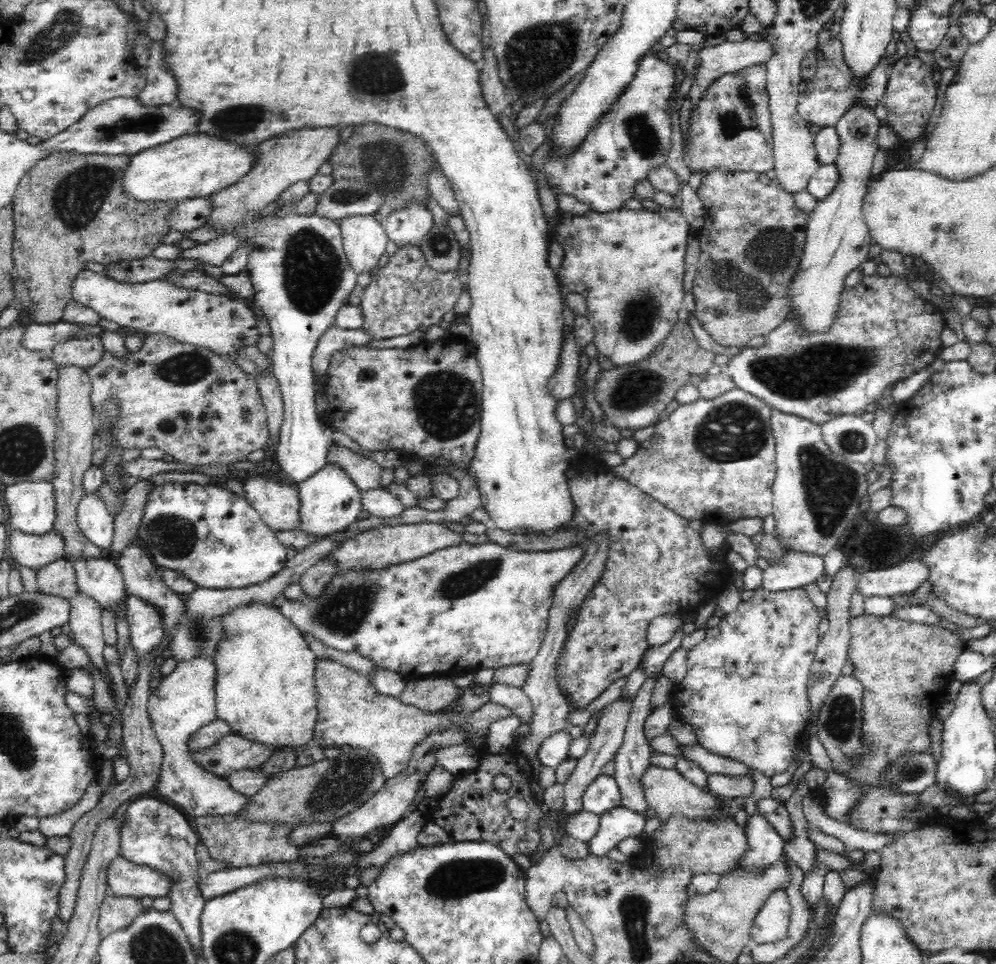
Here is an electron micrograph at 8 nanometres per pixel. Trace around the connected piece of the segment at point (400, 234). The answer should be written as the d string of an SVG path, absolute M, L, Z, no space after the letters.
M411 205L394 210L384 224L384 228L390 242L398 247L413 243L419 245L432 225L432 213L428 208Z

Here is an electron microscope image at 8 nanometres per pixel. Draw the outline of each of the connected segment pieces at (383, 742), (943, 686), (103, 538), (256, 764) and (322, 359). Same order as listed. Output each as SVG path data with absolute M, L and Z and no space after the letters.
M316 657L315 666L315 688L317 691L318 718L314 730L314 740L312 744L325 748L354 748L364 749L374 754L378 758L380 766L382 766L384 778L396 777L400 772L404 772L406 766L413 756L412 750L418 741L421 741L428 733L432 733L436 729L453 729L458 727L460 731L468 733L468 746L481 749L485 746L485 739L489 725L495 720L506 718L511 715L511 710L506 709L495 703L484 704L478 710L470 712L470 714L459 714L450 707L444 712L426 714L420 709L404 705L399 699L392 696L384 696L374 688L367 676L358 674L353 669L346 668L344 664L332 660L332 658Z
M864 613L853 618L848 660L853 667L851 675L859 680L864 688L862 741L867 750L855 761L857 762L855 768L848 775L843 775L846 780L859 786L861 790L857 801L852 803L852 810L848 810L843 818L850 823L852 828L870 832L870 834L880 834L884 830L882 827L884 818L906 820L918 806L924 805L920 799L920 793L896 791L896 787L884 779L884 774L899 760L899 757L915 753L924 755L927 754L926 752L931 752L932 720L934 716L937 716L938 706L942 703L948 684L955 679L953 666L969 645L960 636L941 626L912 623L892 614L877 616Z
M98 493L81 497L77 505L77 523L82 534L98 548L110 548L114 538L114 518Z
M227 734L210 748L200 749L194 754L189 751L189 756L204 771L225 779L240 770L258 770L271 759L273 752L271 745L248 740L239 734Z
M332 326L318 340L312 354L312 374L315 382L325 382L329 367L329 358L344 347L362 346L370 344L374 337L370 333L358 330L344 330Z

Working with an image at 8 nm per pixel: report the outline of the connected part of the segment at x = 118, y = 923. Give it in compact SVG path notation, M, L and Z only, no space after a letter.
M108 894L99 908L99 935L103 939L117 929L128 928L138 915L145 912L140 899L134 896L116 897Z

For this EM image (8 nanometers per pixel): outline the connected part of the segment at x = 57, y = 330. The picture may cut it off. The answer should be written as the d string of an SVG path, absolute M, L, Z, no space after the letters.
M60 320L56 323L30 323L24 328L22 343L27 349L49 354L53 346L82 334L76 323Z

